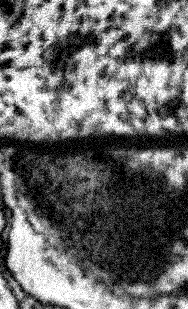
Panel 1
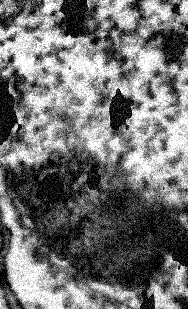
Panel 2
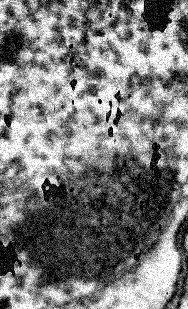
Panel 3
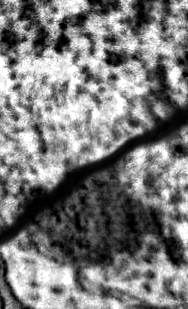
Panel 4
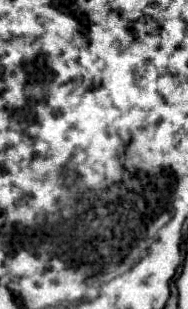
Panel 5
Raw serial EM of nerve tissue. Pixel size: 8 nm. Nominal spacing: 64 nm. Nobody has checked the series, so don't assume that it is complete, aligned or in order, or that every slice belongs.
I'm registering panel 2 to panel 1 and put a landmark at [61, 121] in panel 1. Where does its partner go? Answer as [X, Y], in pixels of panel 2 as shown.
[64, 98]

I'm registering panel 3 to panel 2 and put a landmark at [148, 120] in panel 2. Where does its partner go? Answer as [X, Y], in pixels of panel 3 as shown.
[39, 120]

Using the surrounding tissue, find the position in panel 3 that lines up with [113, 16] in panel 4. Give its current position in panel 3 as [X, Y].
[84, 2]

